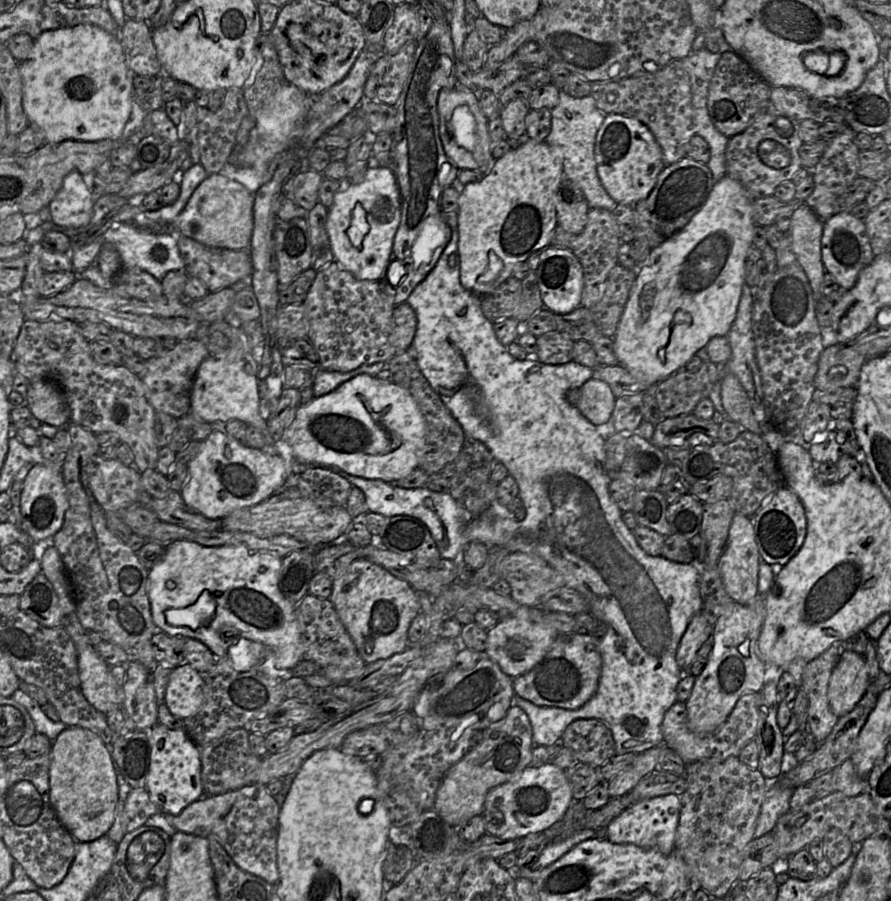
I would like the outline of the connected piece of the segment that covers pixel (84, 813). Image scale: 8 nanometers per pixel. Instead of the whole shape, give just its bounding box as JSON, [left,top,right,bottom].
[49,726,118,842]

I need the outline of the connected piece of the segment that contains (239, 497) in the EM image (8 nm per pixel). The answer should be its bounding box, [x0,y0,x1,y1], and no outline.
[180,424,291,519]

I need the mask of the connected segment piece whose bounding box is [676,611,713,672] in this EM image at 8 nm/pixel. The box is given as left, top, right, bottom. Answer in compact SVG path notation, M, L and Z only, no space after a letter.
M704 612L697 613L690 620L676 653L676 662L682 672L690 672L697 651L712 633L713 626Z

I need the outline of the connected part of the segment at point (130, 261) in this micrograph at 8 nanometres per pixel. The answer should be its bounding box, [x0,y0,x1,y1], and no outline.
[103,222,184,282]

